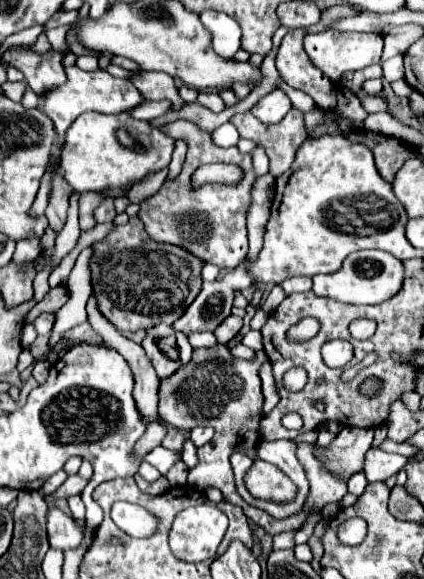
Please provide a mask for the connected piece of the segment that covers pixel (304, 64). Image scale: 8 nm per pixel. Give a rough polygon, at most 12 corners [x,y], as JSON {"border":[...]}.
{"border":[[304,31],[288,33],[276,69],[320,109],[334,109],[336,91],[302,49]]}

